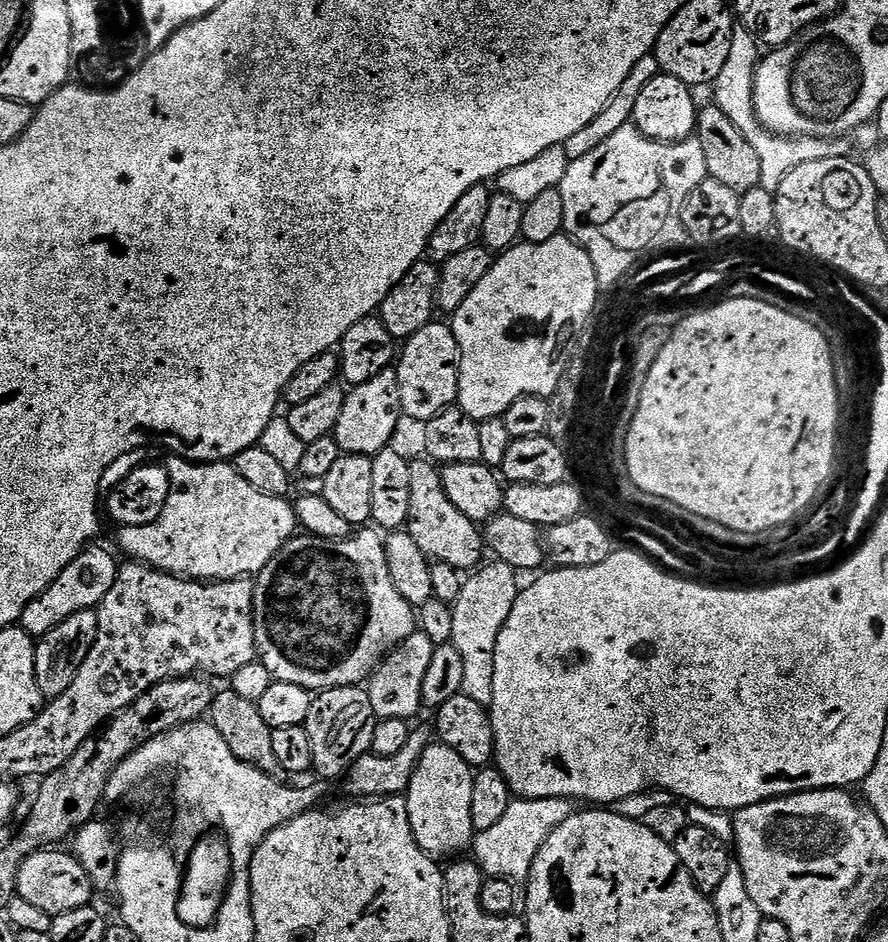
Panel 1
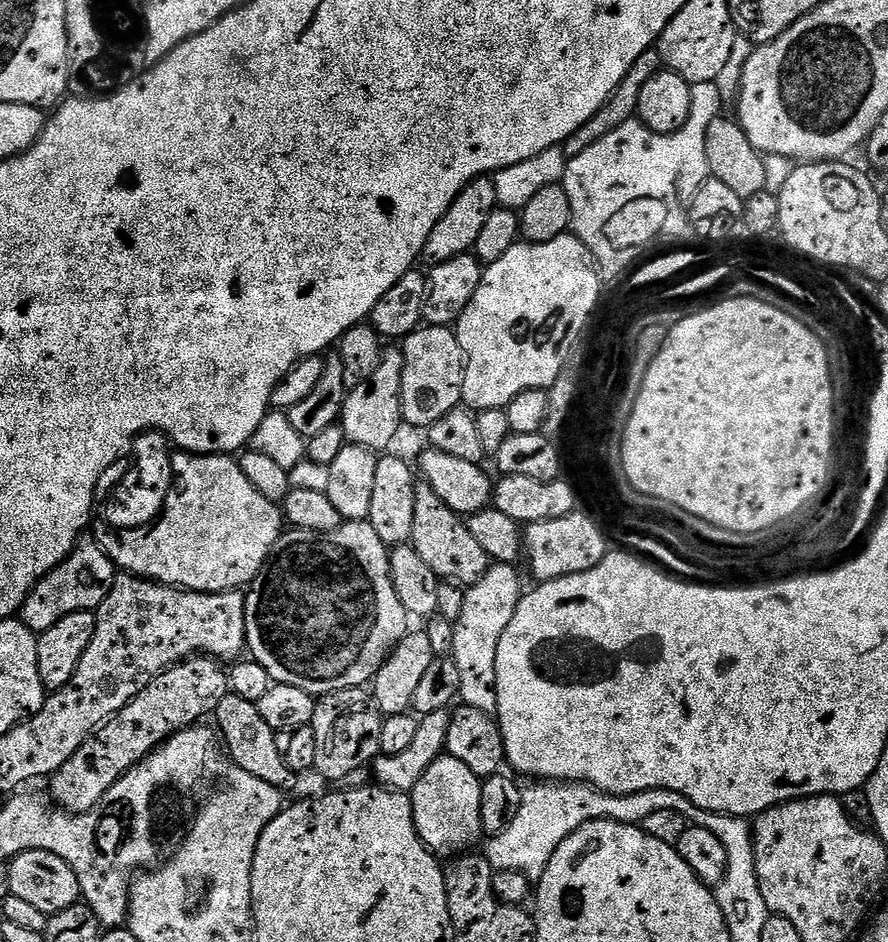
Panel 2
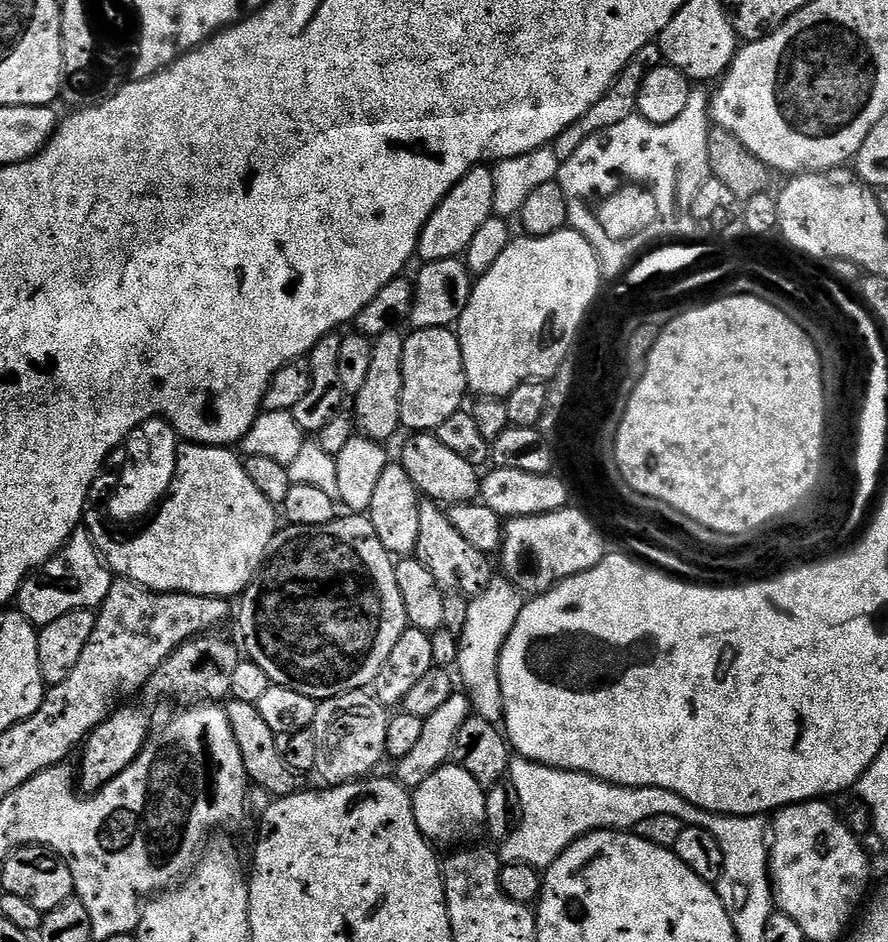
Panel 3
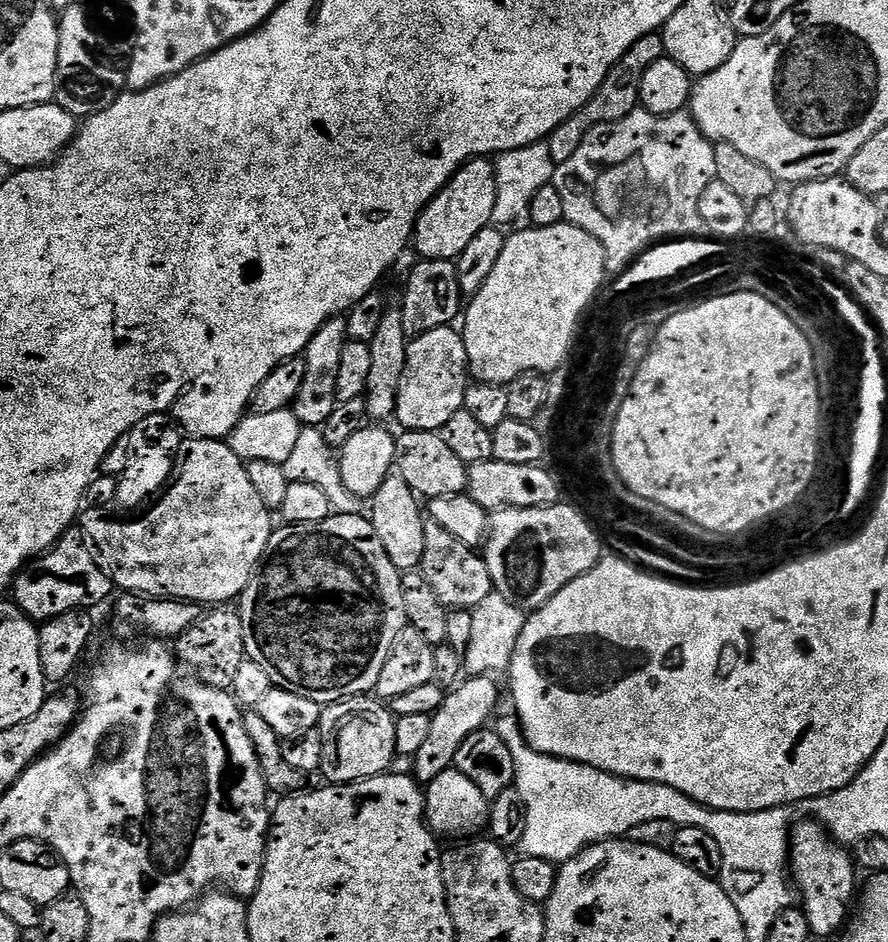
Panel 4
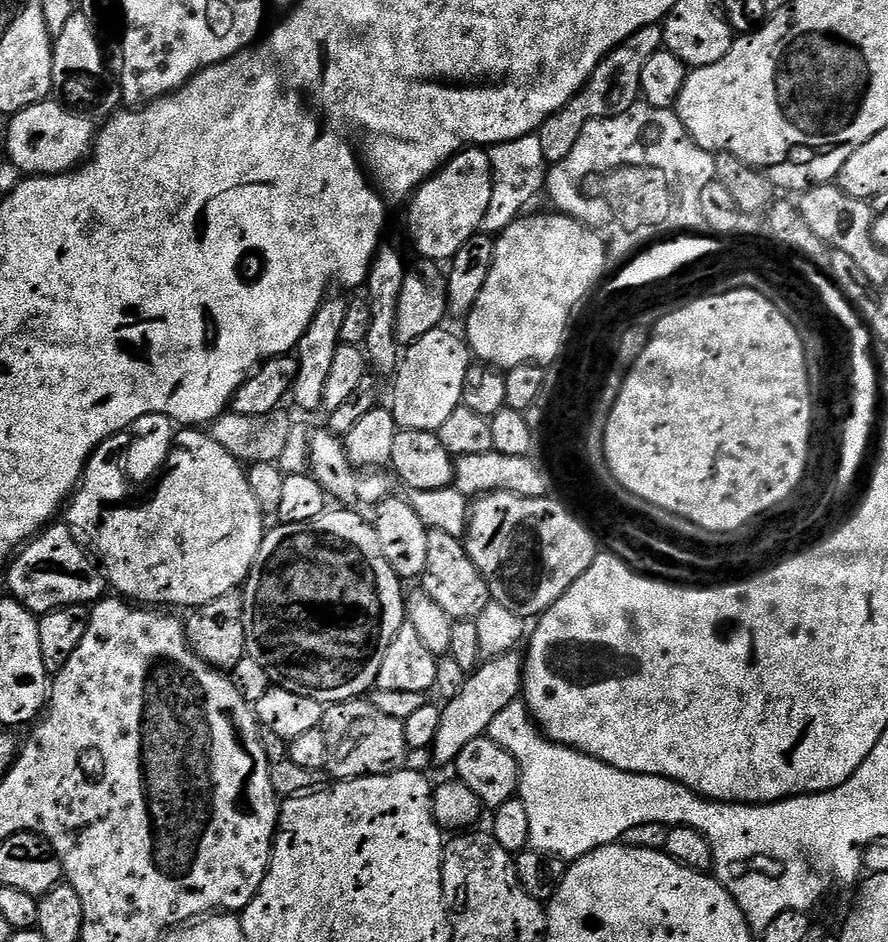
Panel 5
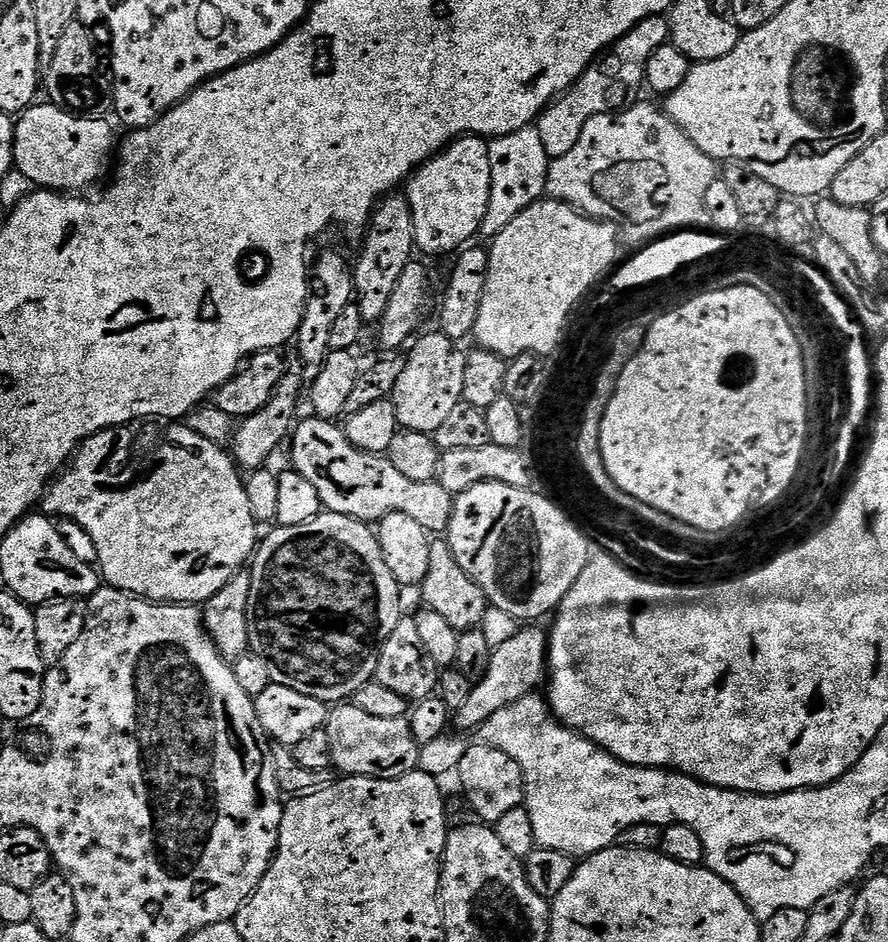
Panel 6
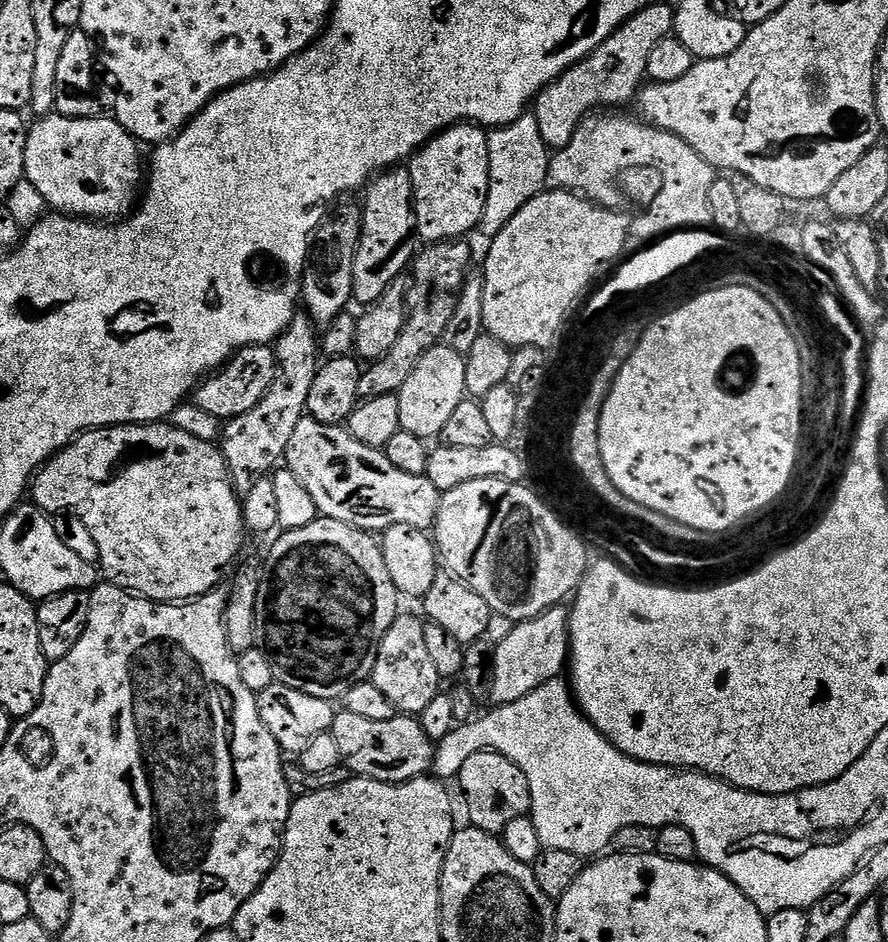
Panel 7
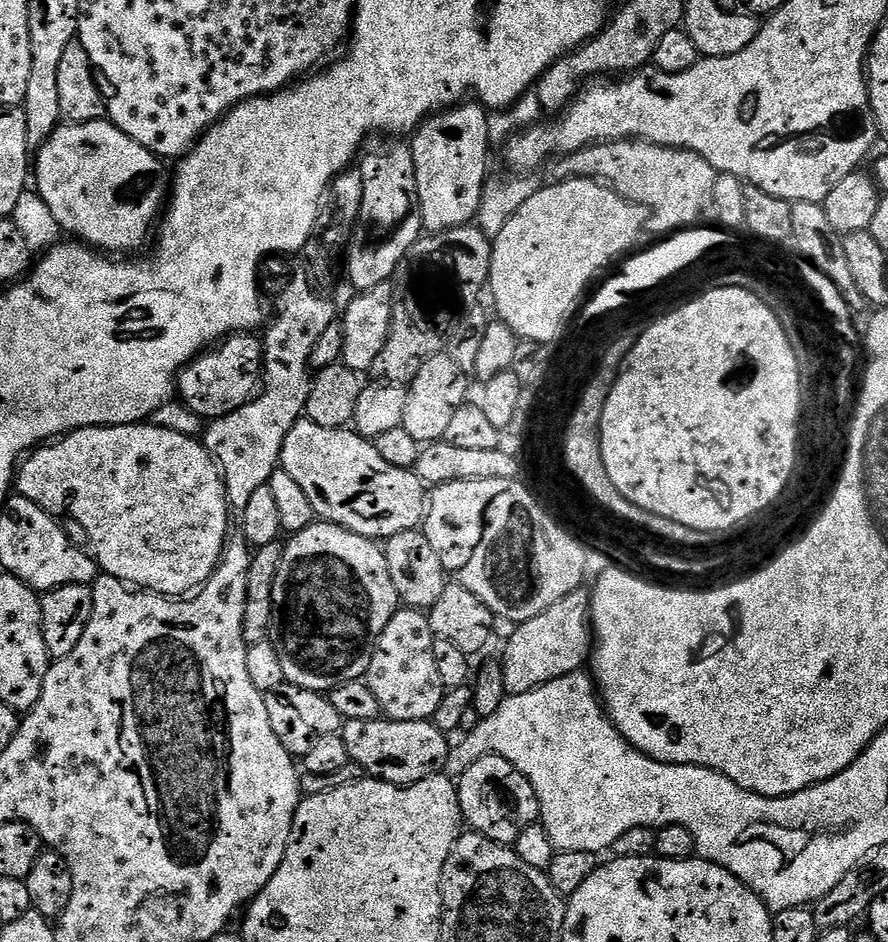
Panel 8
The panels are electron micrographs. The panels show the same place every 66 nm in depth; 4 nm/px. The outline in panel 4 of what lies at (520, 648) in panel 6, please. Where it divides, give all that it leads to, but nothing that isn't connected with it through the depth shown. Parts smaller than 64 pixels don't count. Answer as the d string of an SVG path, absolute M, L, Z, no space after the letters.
M491 675L465 679L445 695L443 706L437 712L432 713L430 738L426 738L422 750L418 750L414 758L414 764L416 764L414 776L421 785L431 784L443 771L451 769L456 763L458 746L462 746L462 742L466 742L470 734L485 727L493 719L492 711L495 710L496 703L500 700L500 692L496 689L494 680Z

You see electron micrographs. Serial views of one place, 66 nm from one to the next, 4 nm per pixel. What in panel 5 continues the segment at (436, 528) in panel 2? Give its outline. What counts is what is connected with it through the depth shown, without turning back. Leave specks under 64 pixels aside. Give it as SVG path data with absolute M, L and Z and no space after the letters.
M429 528L426 538L426 570L422 577L422 589L449 615L453 622L477 620L488 604L493 603L486 578L478 570L468 553L465 541L443 530Z

